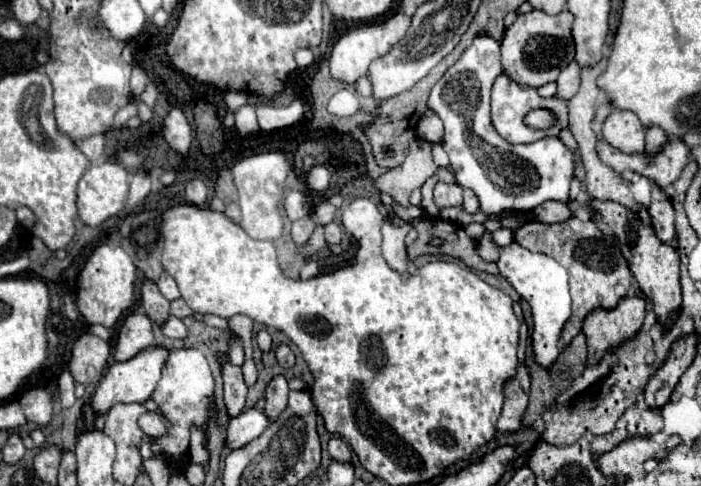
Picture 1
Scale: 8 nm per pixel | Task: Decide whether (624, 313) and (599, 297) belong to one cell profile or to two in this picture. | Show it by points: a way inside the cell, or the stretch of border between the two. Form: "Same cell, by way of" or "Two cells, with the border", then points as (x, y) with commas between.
Two cells, with the border (582, 333), (583, 322), (591, 312), (598, 309), (614, 310), (623, 298), (632, 293)

